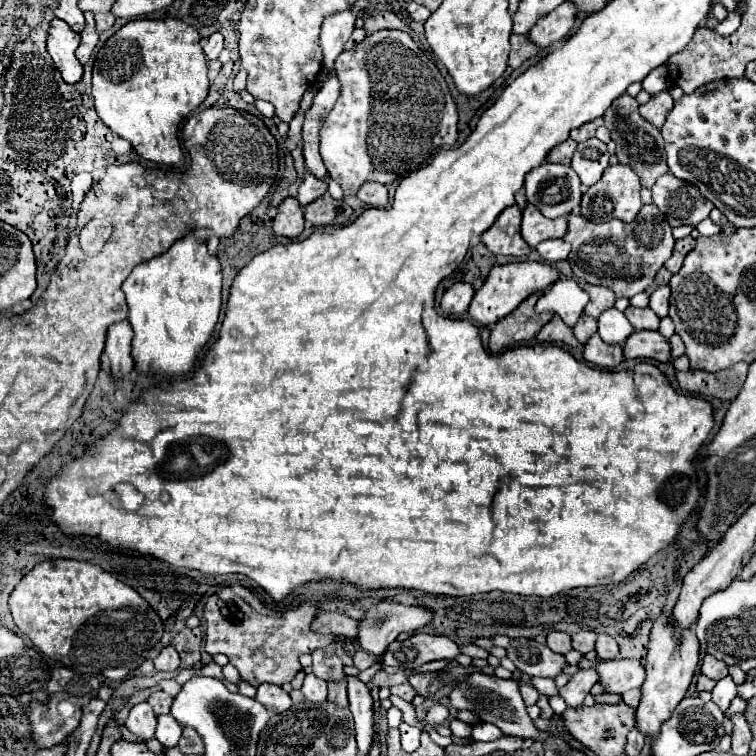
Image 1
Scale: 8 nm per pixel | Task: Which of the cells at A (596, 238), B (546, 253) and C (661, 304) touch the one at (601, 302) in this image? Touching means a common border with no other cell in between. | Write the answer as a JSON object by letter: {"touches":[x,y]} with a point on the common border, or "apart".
{"A":{"touches":[603,286]},"B":"apart","C":"apart"}

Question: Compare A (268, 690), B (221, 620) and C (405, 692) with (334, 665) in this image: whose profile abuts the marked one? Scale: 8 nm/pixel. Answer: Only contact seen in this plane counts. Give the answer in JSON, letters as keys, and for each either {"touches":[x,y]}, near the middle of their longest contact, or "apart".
{"A":"apart","B":{"touches":[324,646]},"C":"apart"}

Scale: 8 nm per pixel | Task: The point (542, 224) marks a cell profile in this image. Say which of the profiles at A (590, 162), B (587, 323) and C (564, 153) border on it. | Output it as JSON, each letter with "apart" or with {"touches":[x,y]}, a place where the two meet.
{"A":"apart","B":"apart","C":"apart"}

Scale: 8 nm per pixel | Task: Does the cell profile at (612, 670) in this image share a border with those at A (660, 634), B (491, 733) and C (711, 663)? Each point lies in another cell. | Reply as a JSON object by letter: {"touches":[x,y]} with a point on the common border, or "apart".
{"A":{"touches":[644,675]},"B":"apart","C":"apart"}

